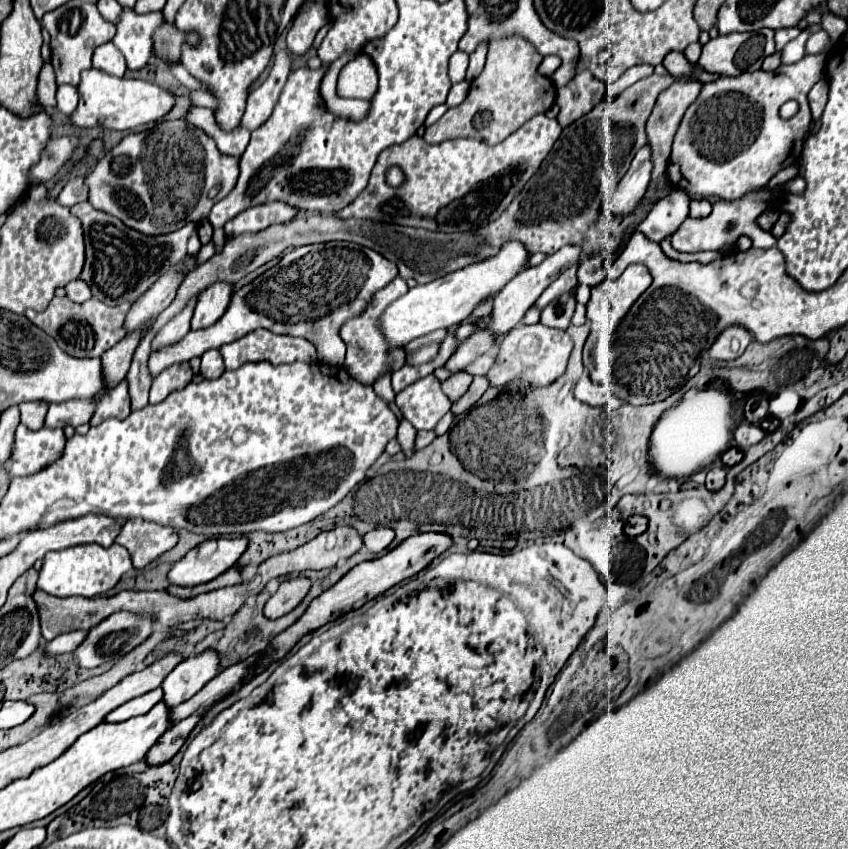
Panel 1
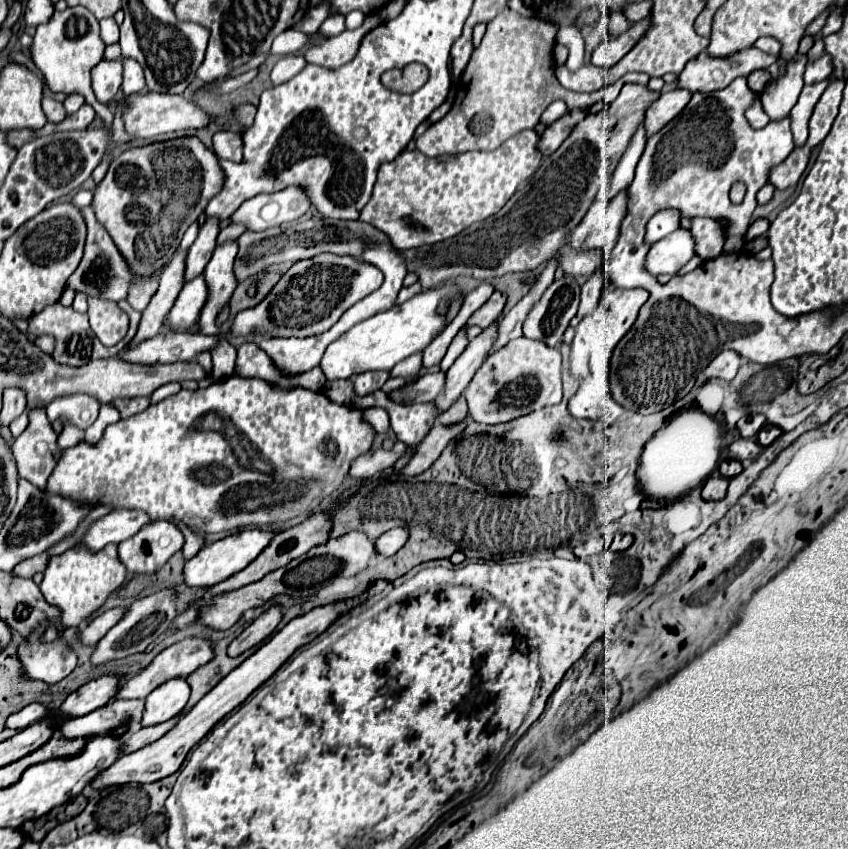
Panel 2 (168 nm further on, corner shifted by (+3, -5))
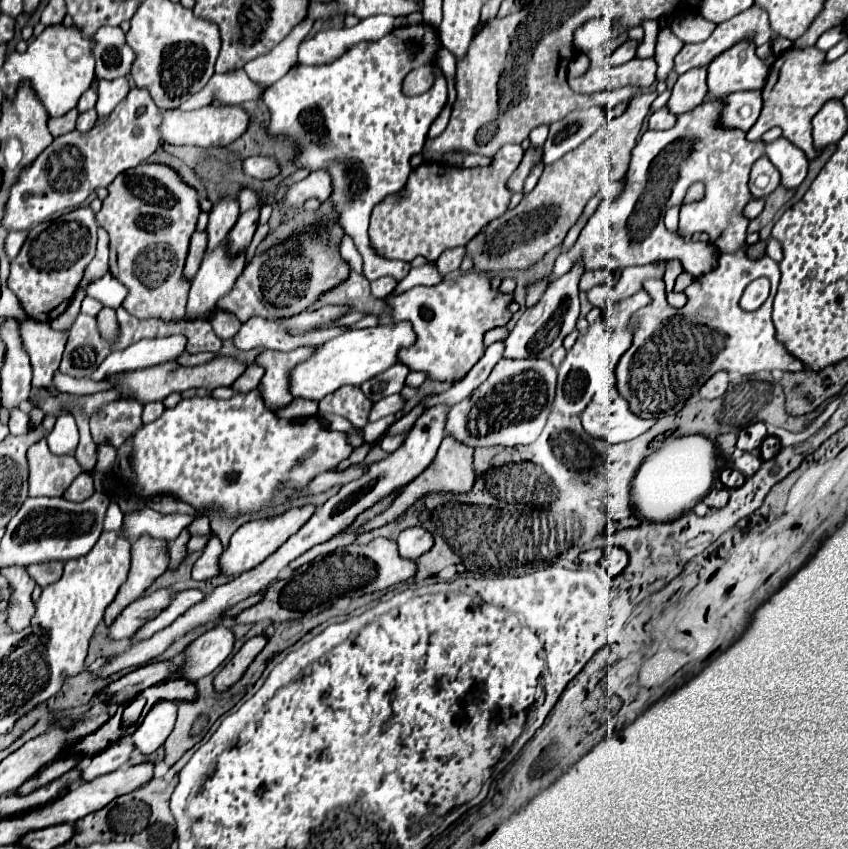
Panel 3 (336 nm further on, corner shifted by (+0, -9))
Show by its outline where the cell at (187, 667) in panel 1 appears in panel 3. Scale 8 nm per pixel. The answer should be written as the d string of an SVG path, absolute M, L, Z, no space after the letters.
M156 703L148 711L140 727L136 727L136 731L132 733L136 749L142 751L144 755L156 751L172 733L176 715L178 715L178 703Z

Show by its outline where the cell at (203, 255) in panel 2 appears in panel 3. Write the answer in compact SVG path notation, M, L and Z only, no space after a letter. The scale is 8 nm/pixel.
M224 197L220 199L212 213L210 213L210 223L206 227L206 233L208 233L208 247L206 247L206 253L212 251L214 247L218 247L218 243L222 243L228 235L228 231L234 227L238 219L238 201L232 199L232 197Z

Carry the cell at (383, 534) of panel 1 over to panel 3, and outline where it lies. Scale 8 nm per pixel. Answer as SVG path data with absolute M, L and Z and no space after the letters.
M410 527L398 535L396 543L398 543L398 553L404 559L414 561L432 547L432 535L422 527Z

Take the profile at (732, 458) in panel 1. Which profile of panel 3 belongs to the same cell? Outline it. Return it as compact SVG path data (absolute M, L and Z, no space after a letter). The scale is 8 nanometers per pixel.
M730 467L722 471L720 479L722 479L722 483L724 483L726 487L740 487L740 485L744 485L744 481L746 481L746 477L744 477L738 469L730 469Z

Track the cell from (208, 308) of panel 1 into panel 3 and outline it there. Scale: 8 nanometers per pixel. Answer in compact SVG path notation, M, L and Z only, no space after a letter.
M250 209L238 217L236 225L228 233L228 255L238 255L250 245L252 235L256 231L256 221L258 221L258 209Z

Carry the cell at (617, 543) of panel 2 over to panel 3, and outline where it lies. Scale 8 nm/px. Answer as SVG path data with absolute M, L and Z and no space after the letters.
M612 545L612 547L606 551L606 559L604 559L604 567L606 567L608 575L610 575L610 577L616 577L626 565L628 565L628 553L626 553L622 547Z

